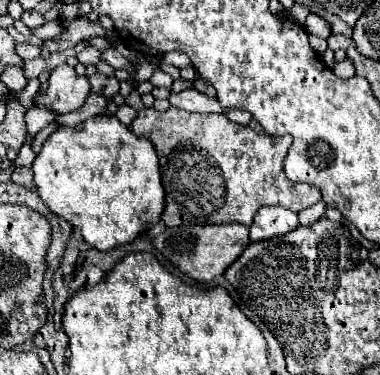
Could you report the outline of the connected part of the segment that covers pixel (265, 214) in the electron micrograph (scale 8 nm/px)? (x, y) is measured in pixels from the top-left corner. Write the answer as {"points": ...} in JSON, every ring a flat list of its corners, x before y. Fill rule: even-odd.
{"points":[[262,207,250,227,250,241,280,237,298,227,298,215,284,207]]}

